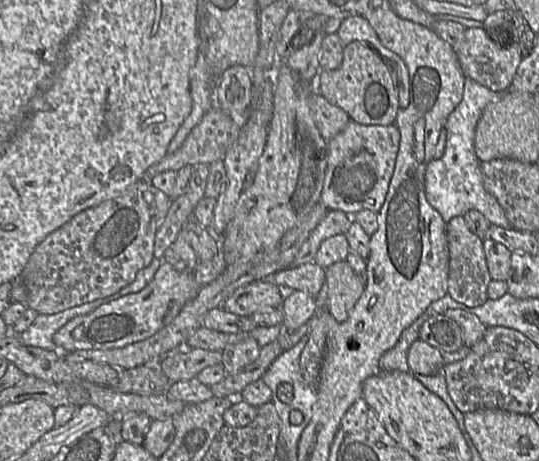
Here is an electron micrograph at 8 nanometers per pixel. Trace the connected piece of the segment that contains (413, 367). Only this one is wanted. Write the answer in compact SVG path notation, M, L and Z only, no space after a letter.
M419 338L408 349L407 363L412 374L422 375L443 372L445 365L442 353Z

